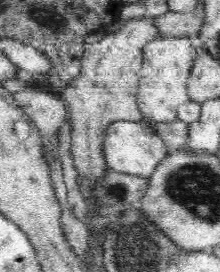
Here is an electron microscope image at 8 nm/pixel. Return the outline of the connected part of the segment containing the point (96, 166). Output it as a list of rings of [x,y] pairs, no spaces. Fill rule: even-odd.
[[[127,19],[119,29],[111,33],[106,32],[100,41],[85,44],[80,76],[69,81],[67,87],[59,94],[71,117],[70,152],[79,173],[79,181],[91,185],[81,185],[89,209],[101,209],[104,204],[97,199],[95,187],[110,170],[104,156],[104,139],[108,135],[108,128],[117,121],[144,122],[140,106],[136,102],[136,93],[142,68],[142,49],[146,42],[158,36],[154,19]]]

